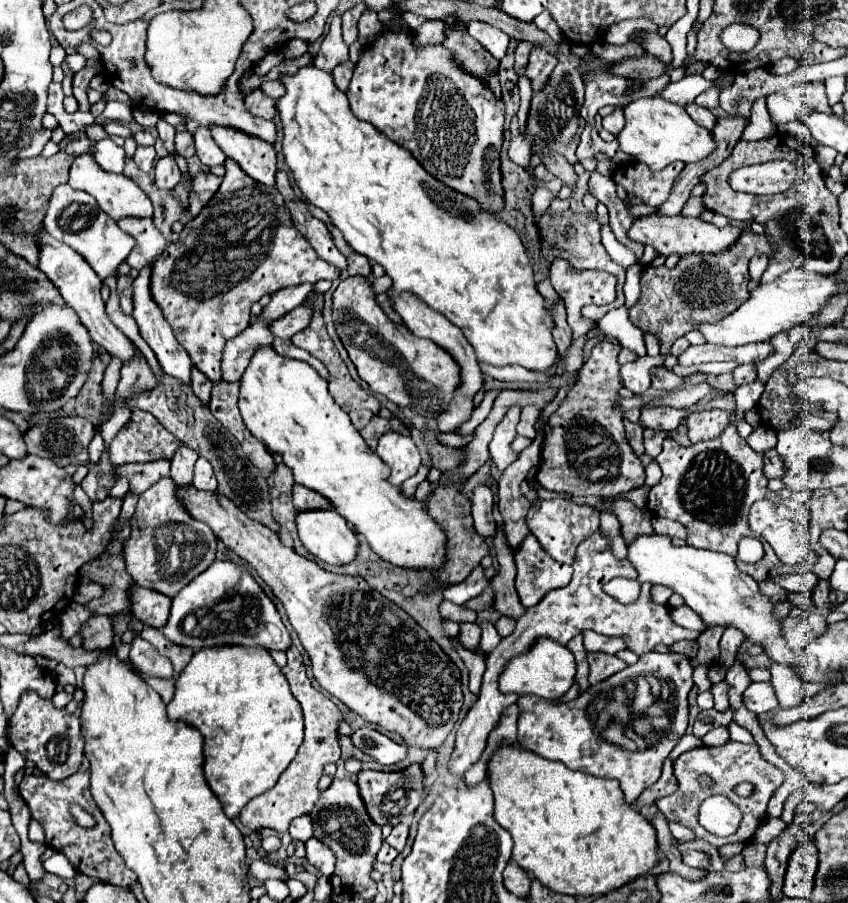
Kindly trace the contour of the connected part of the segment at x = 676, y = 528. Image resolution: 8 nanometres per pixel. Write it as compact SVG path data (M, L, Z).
M653 517L651 519L651 523L653 523L653 529L657 531L657 533L661 533L661 535L667 535L667 537L679 537L679 539L687 539L687 531L683 529L683 525L679 525L679 523L675 523L675 521L671 521L671 519L659 519L659 517Z

